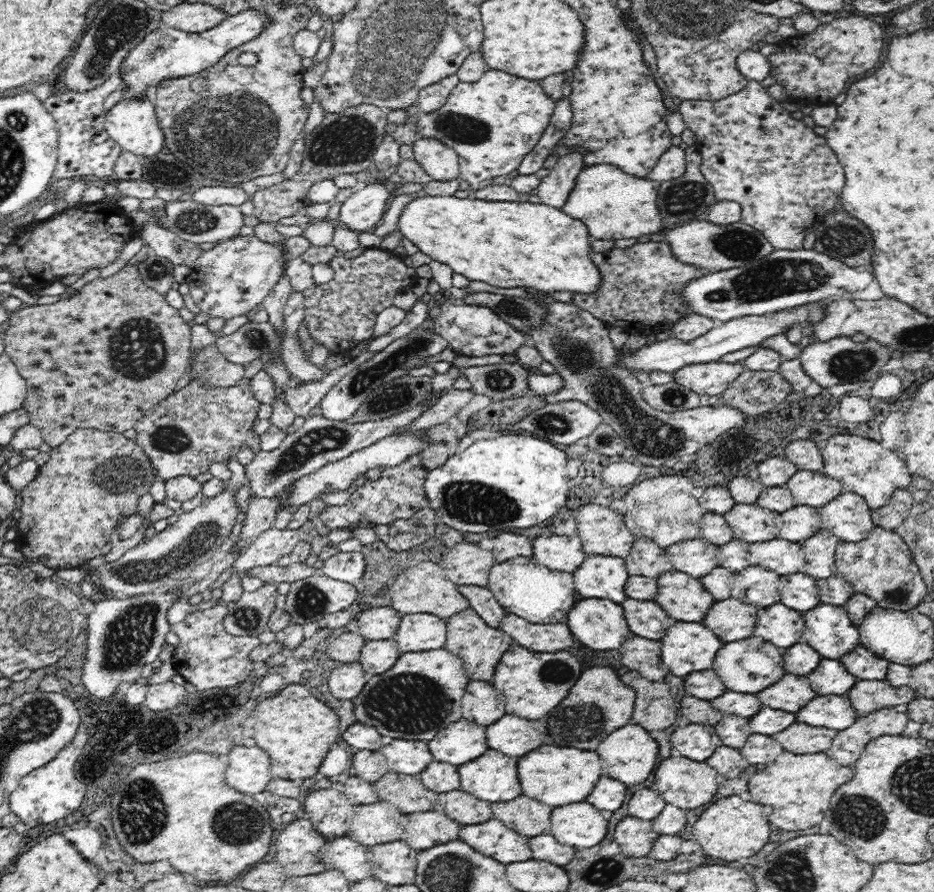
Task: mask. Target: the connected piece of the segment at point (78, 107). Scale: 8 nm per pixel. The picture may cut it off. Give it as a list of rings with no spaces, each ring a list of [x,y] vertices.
[[[114,72],[106,83],[92,90],[66,90],[61,94],[50,95],[43,105],[55,118],[59,130],[58,158],[55,173],[50,182],[64,178],[96,178],[111,180],[114,164],[120,156],[121,146],[107,133],[105,127],[104,100],[114,90],[124,86],[124,74]]]

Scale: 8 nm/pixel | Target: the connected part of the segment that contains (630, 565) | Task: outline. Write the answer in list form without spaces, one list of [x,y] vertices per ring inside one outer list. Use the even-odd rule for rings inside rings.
[[[637,537],[630,554],[624,560],[627,571],[631,575],[658,578],[673,568],[666,550],[660,548],[657,542],[648,537]]]

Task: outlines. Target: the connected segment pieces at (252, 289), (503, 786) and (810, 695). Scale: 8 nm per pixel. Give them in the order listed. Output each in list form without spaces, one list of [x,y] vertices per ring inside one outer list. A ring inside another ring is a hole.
[[[236,235],[218,240],[212,249],[202,251],[196,262],[189,267],[184,280],[189,294],[210,318],[222,318],[224,322],[237,316],[246,316],[258,308],[269,292],[284,276],[289,252],[283,237],[280,242],[262,242],[256,235]]]
[[[488,749],[481,757],[457,766],[464,792],[486,802],[508,802],[522,794],[516,778],[516,758]]]
[[[785,674],[780,682],[758,693],[758,699],[764,706],[774,710],[790,710],[792,714],[802,710],[808,702],[818,695],[814,692],[807,675]]]

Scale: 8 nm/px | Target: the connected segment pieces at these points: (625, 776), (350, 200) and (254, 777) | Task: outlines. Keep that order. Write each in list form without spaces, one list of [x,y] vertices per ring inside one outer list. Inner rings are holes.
[[[627,724],[617,728],[598,746],[598,754],[602,760],[602,774],[614,780],[620,780],[628,787],[644,782],[656,768],[658,758],[658,741],[650,736],[650,732],[638,724]]]
[[[380,183],[360,185],[341,203],[338,220],[350,230],[369,231],[383,218],[388,198],[388,190]]]
[[[254,748],[252,754],[244,754],[225,769],[226,782],[238,792],[250,796],[266,791],[273,778],[270,760],[264,756],[262,748]]]

